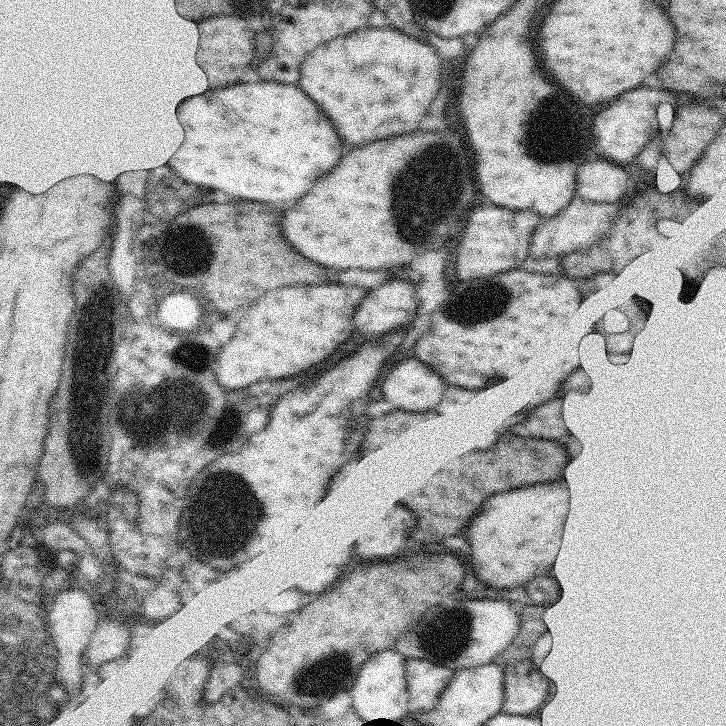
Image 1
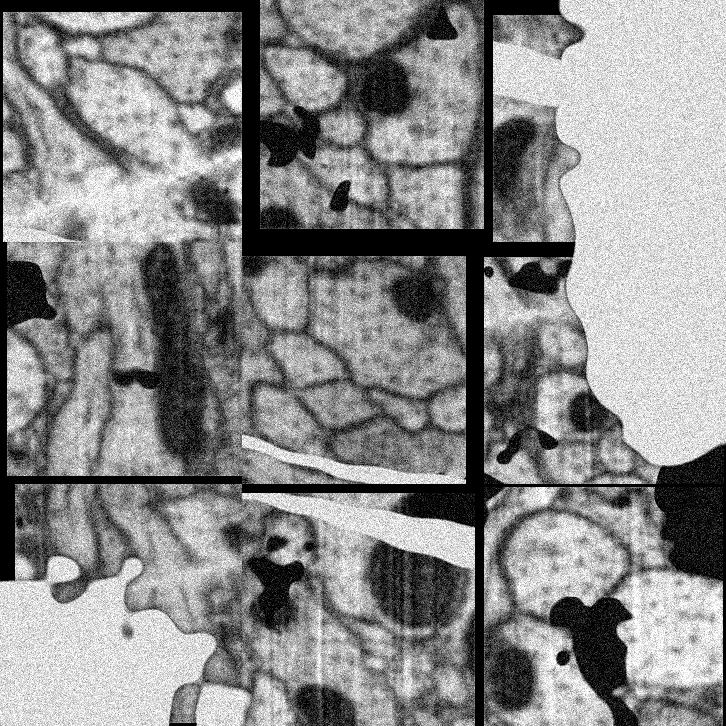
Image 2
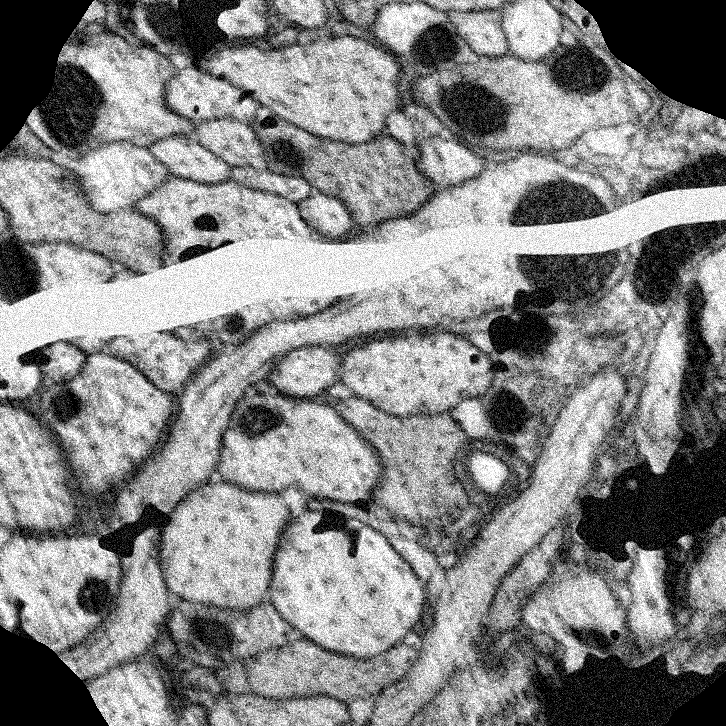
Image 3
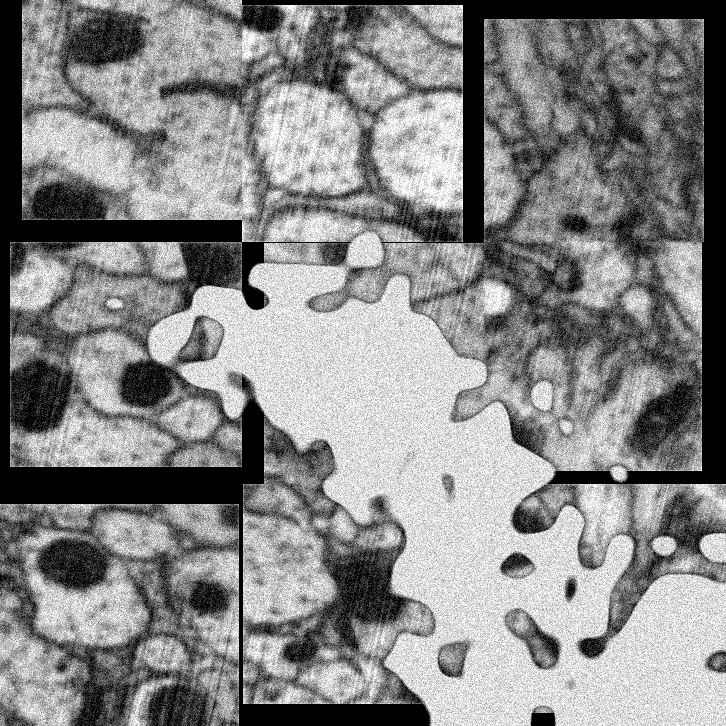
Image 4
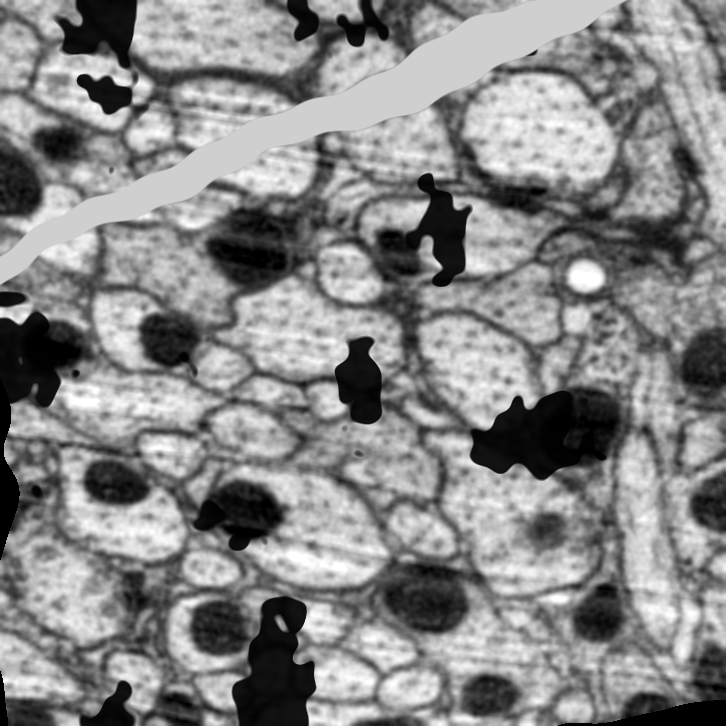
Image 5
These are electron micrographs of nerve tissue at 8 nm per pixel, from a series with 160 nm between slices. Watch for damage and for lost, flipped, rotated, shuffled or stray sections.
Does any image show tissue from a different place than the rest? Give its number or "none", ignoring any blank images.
none

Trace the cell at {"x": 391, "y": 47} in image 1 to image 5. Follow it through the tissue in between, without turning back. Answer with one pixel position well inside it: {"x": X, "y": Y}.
{"x": 390, "y": 127}

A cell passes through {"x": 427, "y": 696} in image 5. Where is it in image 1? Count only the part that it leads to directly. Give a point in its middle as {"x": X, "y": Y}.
{"x": 379, "y": 695}

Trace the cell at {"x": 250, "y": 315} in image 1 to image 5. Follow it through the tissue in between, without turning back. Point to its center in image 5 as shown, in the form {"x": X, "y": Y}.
{"x": 492, "y": 381}

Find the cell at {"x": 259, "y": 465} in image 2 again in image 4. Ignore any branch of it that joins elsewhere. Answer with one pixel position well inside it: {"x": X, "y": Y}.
{"x": 264, "y": 570}

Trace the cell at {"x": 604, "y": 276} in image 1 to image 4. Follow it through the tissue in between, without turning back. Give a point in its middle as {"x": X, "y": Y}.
{"x": 117, "y": 376}

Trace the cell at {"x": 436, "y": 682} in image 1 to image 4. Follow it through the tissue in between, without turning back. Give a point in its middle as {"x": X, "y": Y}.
{"x": 338, "y": 681}

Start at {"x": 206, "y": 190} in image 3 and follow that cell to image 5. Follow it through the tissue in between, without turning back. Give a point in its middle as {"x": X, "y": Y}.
{"x": 291, "y": 331}

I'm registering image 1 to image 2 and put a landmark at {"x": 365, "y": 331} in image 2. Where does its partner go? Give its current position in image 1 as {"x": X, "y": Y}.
{"x": 513, "y": 338}

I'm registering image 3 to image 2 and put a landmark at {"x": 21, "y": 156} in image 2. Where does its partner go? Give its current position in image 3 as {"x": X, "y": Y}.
{"x": 339, "y": 226}

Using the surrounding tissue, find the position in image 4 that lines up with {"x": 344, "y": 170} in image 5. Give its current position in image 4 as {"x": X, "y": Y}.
{"x": 261, "y": 190}

